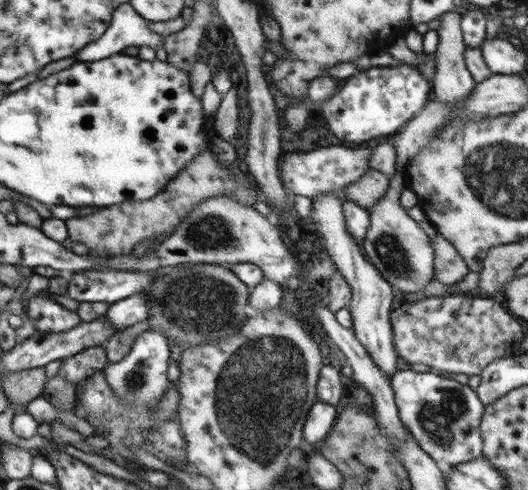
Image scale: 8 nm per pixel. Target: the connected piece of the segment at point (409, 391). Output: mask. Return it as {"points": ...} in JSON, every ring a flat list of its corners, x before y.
{"points":[[406,367,391,378,391,386,395,391,400,418,436,462,444,460,453,467,482,456,480,418,484,402,478,400,479,396,468,384,462,390,462,384,456,380,446,380,431,372,412,372]]}

